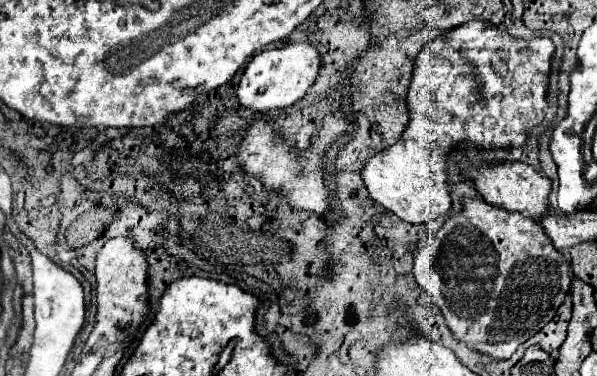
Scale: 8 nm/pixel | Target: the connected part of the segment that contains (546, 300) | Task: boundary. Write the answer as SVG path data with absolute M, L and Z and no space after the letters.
M464 199L462 213L448 217L444 227L416 253L414 277L428 291L430 301L440 307L446 325L456 339L496 359L508 359L518 345L538 333L556 313L570 291L572 263L562 255L542 225L522 213L504 213L484 199Z

